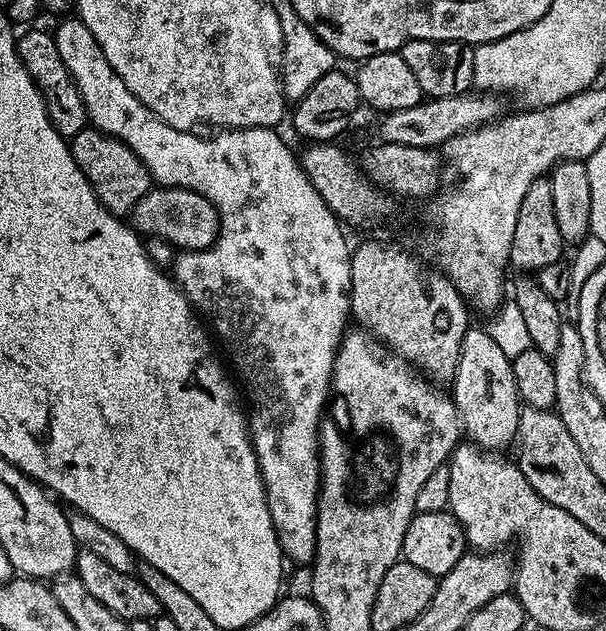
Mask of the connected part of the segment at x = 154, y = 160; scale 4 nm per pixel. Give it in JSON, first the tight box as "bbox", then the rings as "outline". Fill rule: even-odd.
{"bbox":[52,16,352,562],"outline":[[[70,16],[62,19],[67,19],[67,21],[60,22],[56,27],[53,26],[52,32],[54,42],[56,43],[56,51],[60,51],[60,59],[64,59],[64,67],[68,67],[68,71],[80,91],[80,99],[84,99],[84,107],[86,108],[89,124],[93,128],[100,130],[101,133],[107,133],[109,137],[115,137],[116,140],[123,141],[143,161],[146,165],[146,170],[150,172],[151,178],[159,186],[175,185],[181,189],[191,189],[200,195],[204,195],[216,207],[220,222],[218,238],[206,249],[187,249],[179,252],[174,259],[172,276],[178,282],[179,289],[186,294],[195,310],[203,318],[206,316],[210,320],[211,326],[209,325],[209,328],[212,330],[212,333],[212,328],[214,328],[215,334],[213,333],[213,336],[215,338],[218,336],[222,340],[222,345],[226,348],[226,353],[230,356],[231,363],[234,364],[235,370],[233,369],[233,372],[236,374],[236,377],[236,372],[238,372],[239,378],[237,377],[237,380],[240,382],[240,385],[240,380],[242,380],[243,386],[241,385],[241,388],[244,390],[244,397],[248,402],[250,441],[253,443],[254,450],[256,451],[260,475],[266,488],[268,511],[272,515],[272,523],[274,524],[274,530],[278,536],[278,542],[283,554],[289,560],[291,557],[294,561],[313,562],[314,525],[318,521],[320,422],[324,416],[324,410],[327,408],[328,398],[332,393],[334,364],[336,363],[338,348],[342,346],[342,338],[348,332],[346,320],[349,322],[352,317],[350,311],[350,284],[352,283],[350,255],[352,245],[351,242],[346,242],[345,231],[347,232],[347,230],[344,228],[343,222],[339,221],[338,217],[328,207],[328,203],[324,203],[324,199],[320,199],[320,191],[316,191],[316,187],[312,187],[308,175],[302,169],[299,154],[297,152],[293,153],[286,146],[286,141],[278,134],[279,130],[277,128],[226,129],[225,131],[215,132],[218,133],[215,137],[197,137],[197,132],[177,129],[168,123],[164,123],[151,109],[144,107],[144,103],[140,103],[140,99],[136,99],[136,95],[132,95],[132,91],[128,91],[128,87],[124,87],[124,79],[120,79],[120,75],[116,75],[116,71],[112,71],[112,63],[108,63],[108,59],[104,59],[104,51],[100,47],[100,43],[96,43],[96,35],[92,35],[92,31],[88,31],[88,27],[84,27],[84,23],[77,16]]]}

